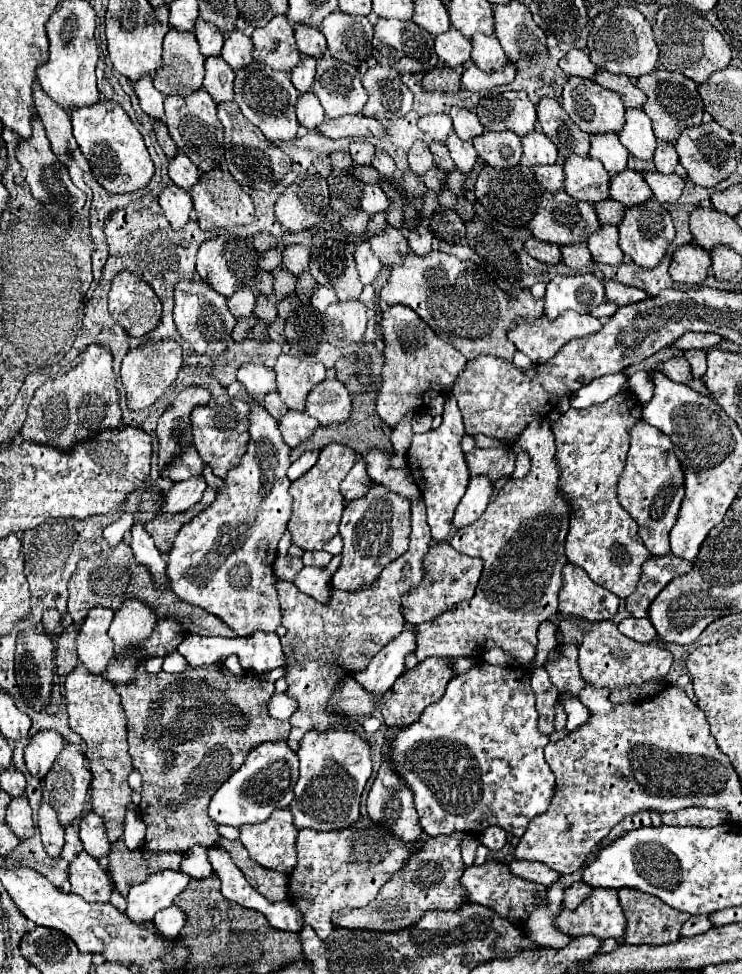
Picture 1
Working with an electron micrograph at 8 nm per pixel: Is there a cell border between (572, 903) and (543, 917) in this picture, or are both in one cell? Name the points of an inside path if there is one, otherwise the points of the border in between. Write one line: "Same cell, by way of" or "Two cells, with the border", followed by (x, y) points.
Two cells, with the border (562, 906), (562, 902), (564, 899), (564, 890), (566, 888), (569, 888), (571, 885), (574, 885), (575, 883), (581, 881)

